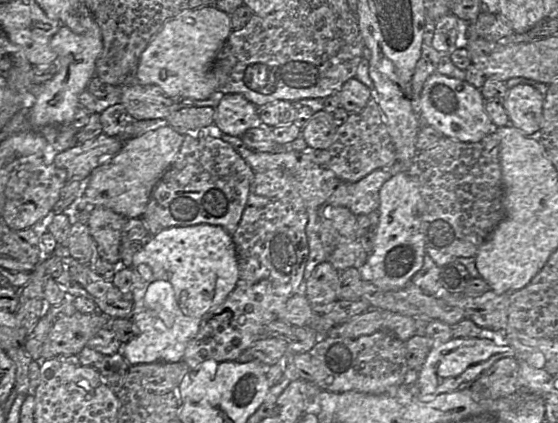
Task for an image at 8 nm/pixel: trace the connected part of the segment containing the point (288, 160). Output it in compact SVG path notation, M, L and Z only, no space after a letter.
M211 124L203 130L209 136L221 139L231 145L235 152L246 162L254 173L265 172L273 169L284 169L289 172L299 182L299 192L304 201L308 214L306 235L308 239L309 255L304 271L304 281L309 279L315 267L326 261L326 254L320 239L319 215L318 211L322 206L342 206L348 208L354 215L369 215L373 211L378 211L380 199L379 191L382 185L397 173L405 170L403 164L394 164L374 170L369 175L355 183L345 182L339 179L332 171L322 167L317 163L317 157L307 151L286 151L280 153L258 153L247 149L240 137L222 134L221 131Z

